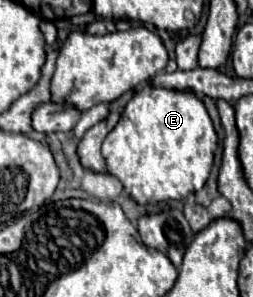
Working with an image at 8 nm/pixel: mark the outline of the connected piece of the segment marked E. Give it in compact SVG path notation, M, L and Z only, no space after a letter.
M139 85L119 123L103 141L107 173L123 183L137 205L181 201L201 191L217 149L217 133L203 101L193 93Z

